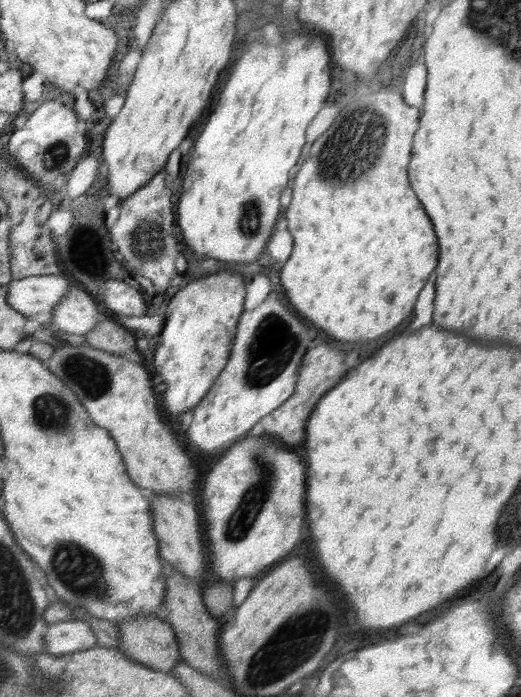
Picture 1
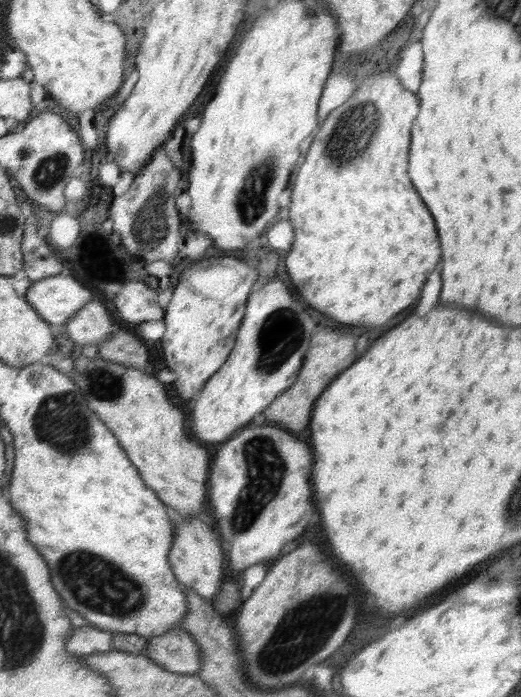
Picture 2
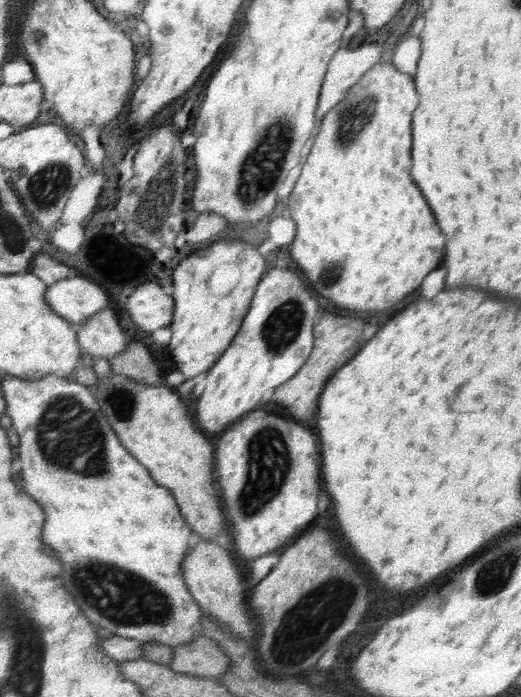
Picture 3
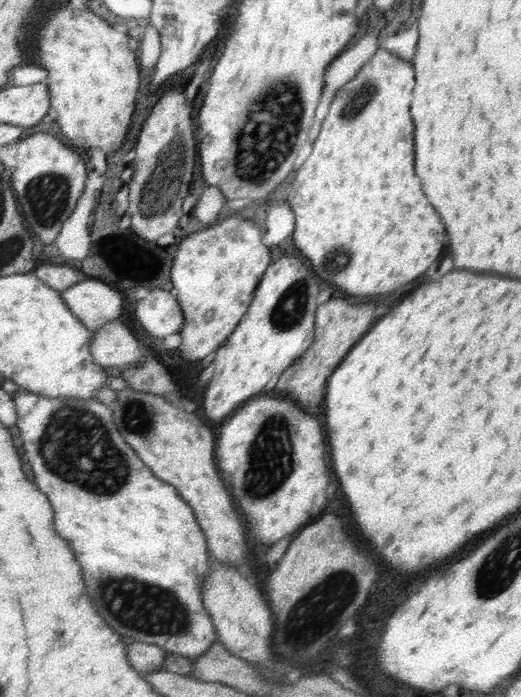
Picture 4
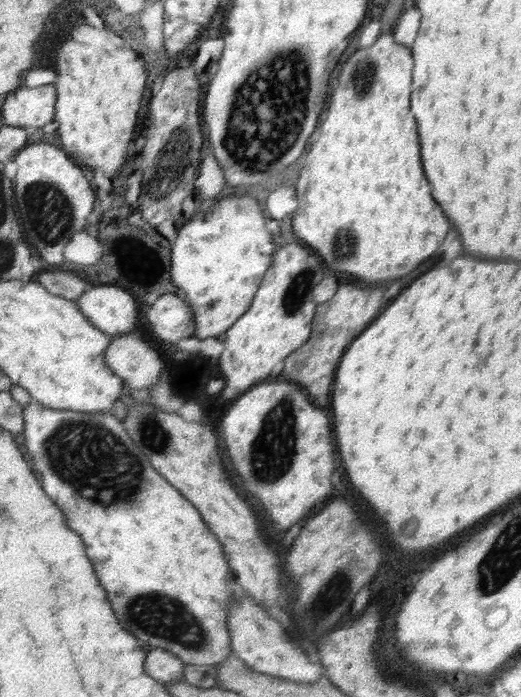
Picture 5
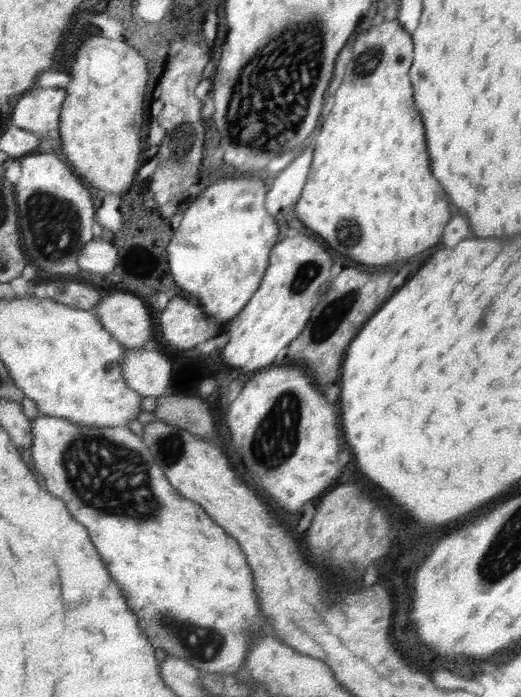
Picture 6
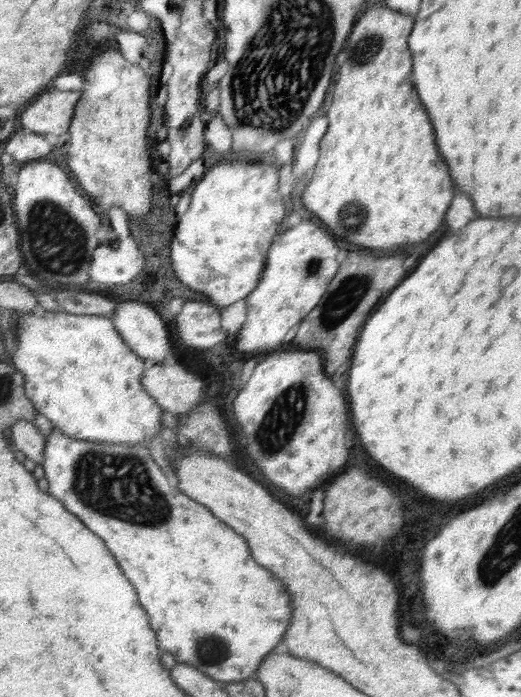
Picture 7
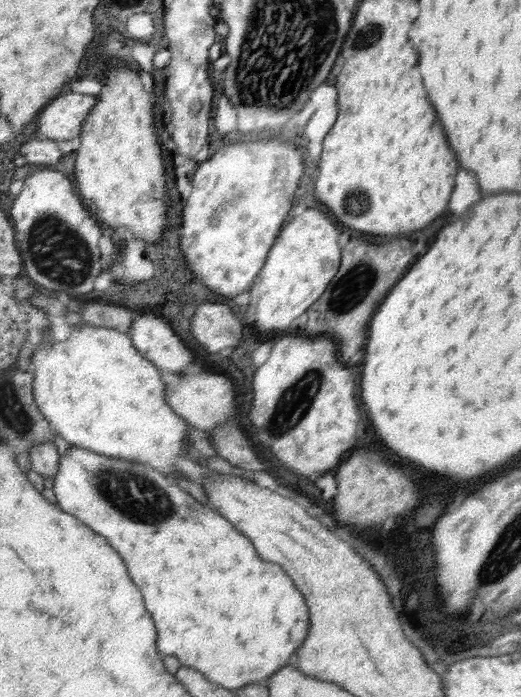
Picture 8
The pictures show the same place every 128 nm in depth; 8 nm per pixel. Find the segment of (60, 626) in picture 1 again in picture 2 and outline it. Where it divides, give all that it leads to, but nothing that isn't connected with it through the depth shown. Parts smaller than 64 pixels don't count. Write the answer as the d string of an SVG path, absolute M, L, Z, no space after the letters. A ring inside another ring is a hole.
M90 623L72 630L72 636L66 640L64 647L68 652L79 655L114 651L112 633Z

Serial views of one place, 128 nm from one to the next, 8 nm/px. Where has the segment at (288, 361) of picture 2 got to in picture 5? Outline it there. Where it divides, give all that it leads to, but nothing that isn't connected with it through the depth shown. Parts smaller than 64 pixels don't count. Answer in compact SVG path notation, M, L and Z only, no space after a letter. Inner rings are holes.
M290 242L275 251L248 310L222 334L224 350L219 362L226 379L222 400L234 400L252 385L276 375L275 366L308 341L317 308L312 291L326 272L317 252L300 243Z

